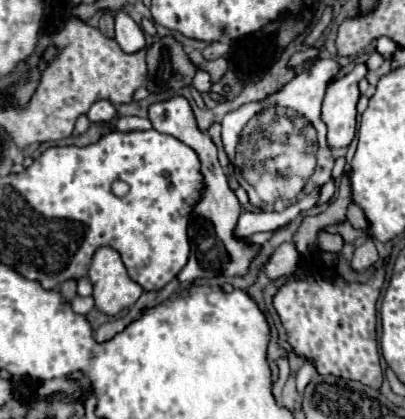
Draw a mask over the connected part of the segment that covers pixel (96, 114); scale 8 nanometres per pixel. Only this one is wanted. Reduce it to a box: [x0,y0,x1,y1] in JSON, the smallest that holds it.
[88,99,116,123]

